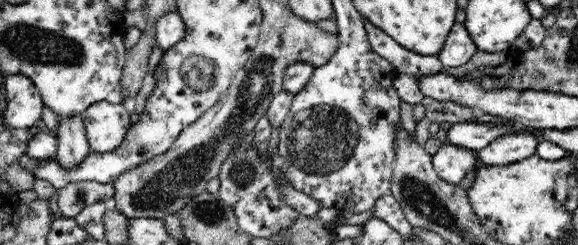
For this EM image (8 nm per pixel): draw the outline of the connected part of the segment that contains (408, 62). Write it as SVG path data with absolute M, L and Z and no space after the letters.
M364 17L362 24L373 51L387 60L398 74L418 77L418 75L434 75L444 70L437 55L422 55L406 49Z

